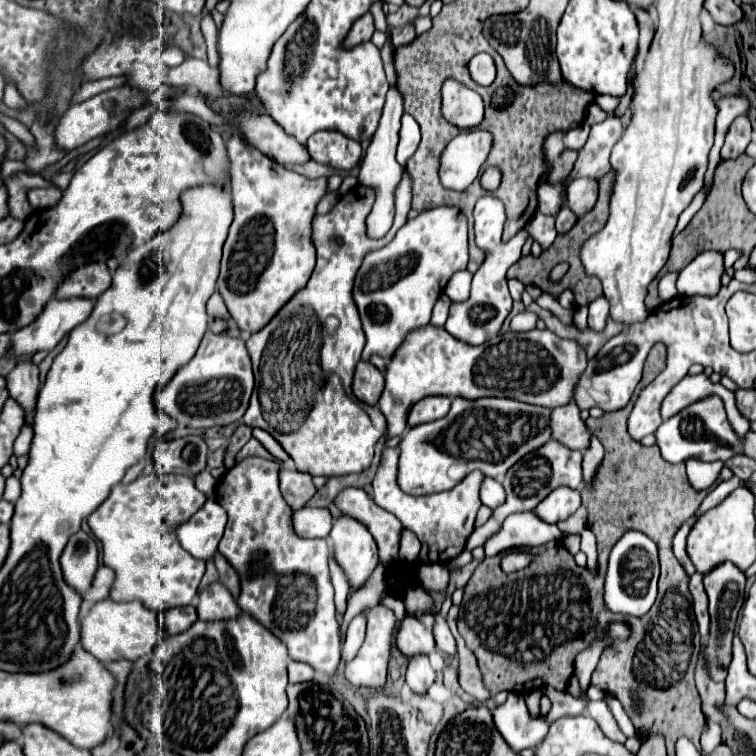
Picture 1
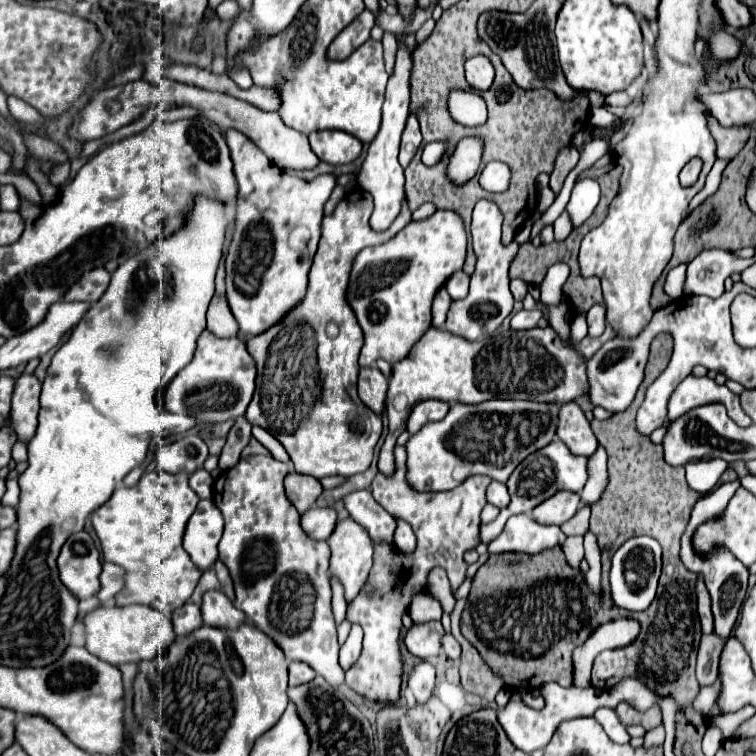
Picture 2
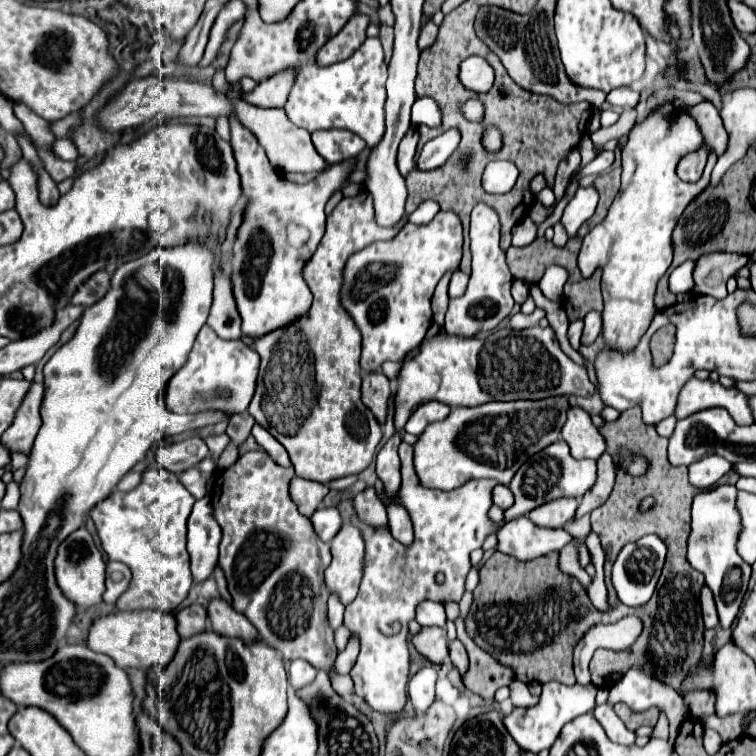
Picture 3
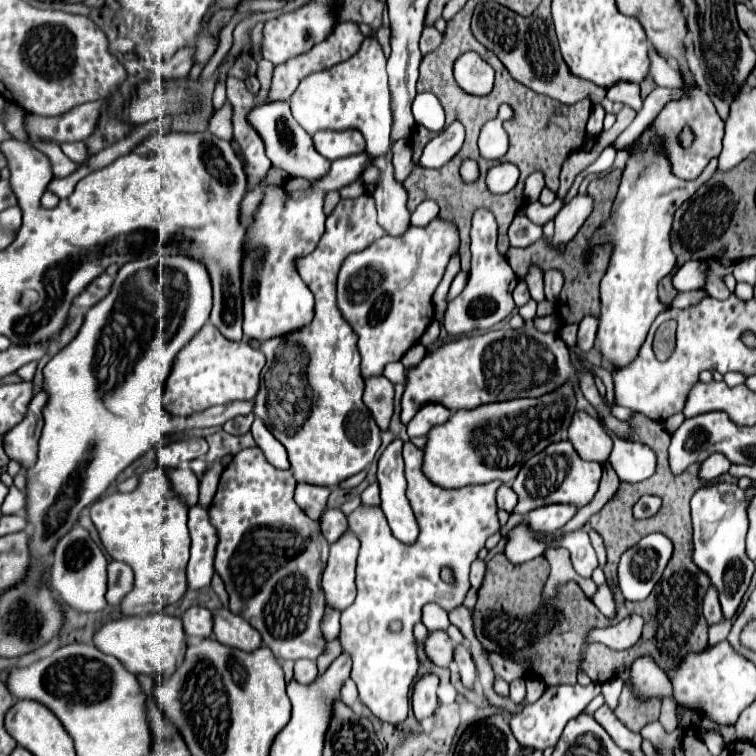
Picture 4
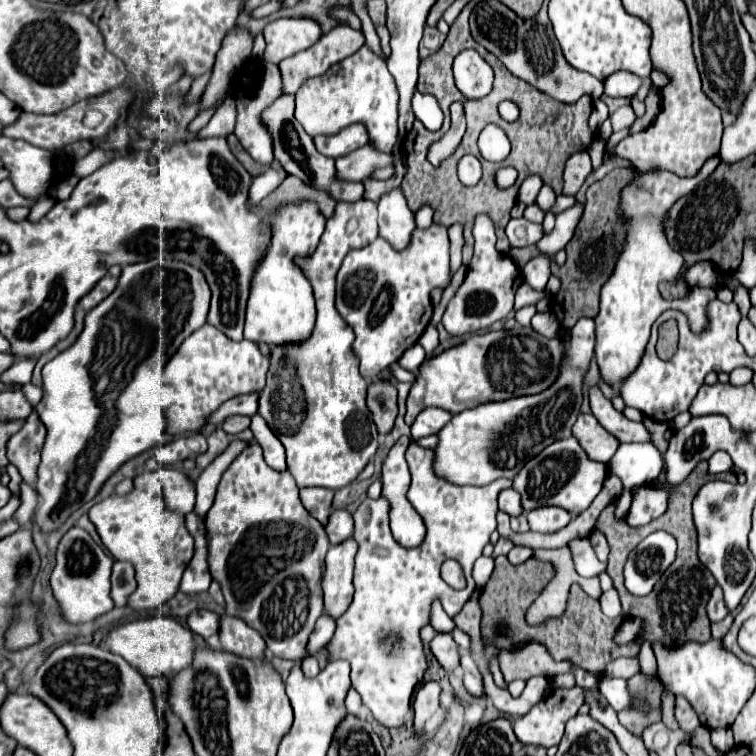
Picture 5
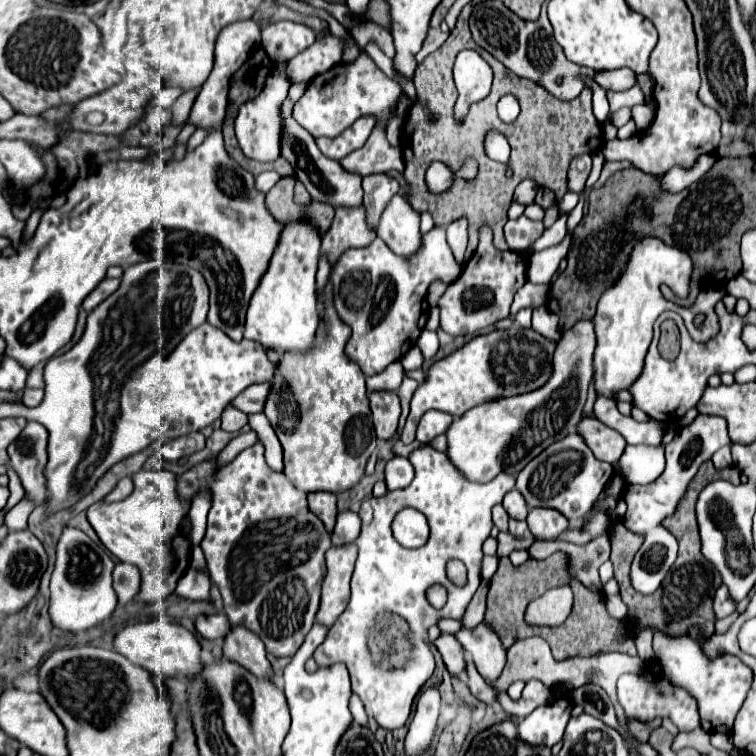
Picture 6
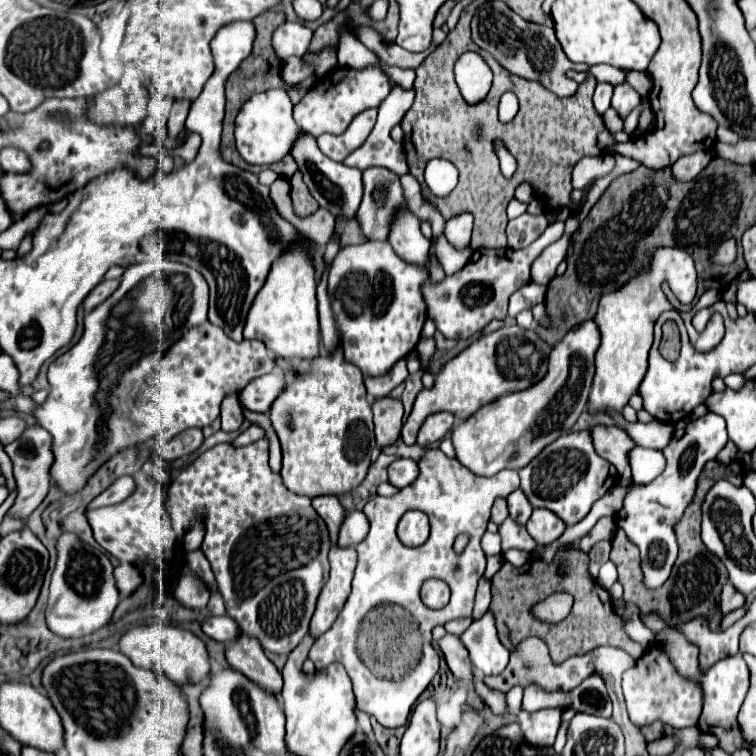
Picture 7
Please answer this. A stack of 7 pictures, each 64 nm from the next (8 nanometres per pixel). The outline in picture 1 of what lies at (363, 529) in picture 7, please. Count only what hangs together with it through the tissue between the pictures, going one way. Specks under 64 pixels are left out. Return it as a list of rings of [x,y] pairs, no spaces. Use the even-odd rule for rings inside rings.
[[[300,508],[292,512],[292,528],[300,538],[326,538],[332,528],[332,514],[326,508]]]

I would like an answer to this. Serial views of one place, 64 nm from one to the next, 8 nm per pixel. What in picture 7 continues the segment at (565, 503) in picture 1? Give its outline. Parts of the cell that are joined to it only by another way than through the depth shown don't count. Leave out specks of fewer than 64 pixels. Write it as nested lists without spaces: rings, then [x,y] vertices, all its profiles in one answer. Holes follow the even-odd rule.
[[[534,508],[528,524],[528,534],[536,540],[536,544],[550,544],[554,540],[558,540],[566,528],[566,524],[552,514],[550,510],[542,510],[542,508]]]

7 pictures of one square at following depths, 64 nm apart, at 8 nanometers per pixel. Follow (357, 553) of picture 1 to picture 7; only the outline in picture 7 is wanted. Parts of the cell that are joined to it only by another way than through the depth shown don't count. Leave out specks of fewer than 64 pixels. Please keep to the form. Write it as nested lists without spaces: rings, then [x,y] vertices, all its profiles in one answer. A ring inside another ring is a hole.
[[[332,546],[328,552],[328,560],[330,560],[330,578],[322,588],[310,624],[310,634],[316,638],[334,624],[334,620],[338,618],[340,610],[344,608],[350,596],[350,582],[356,568],[356,548]]]

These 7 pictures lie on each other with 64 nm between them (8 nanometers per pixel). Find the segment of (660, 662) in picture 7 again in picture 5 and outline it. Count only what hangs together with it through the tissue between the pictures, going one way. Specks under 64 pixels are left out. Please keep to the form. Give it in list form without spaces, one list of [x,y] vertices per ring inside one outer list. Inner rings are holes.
[[[608,678],[606,682],[600,682],[600,694],[616,712],[632,704],[632,696],[628,694],[624,678]],[[682,696],[676,698],[676,720],[680,724],[680,730],[684,730],[686,734],[694,732],[700,726],[700,720],[698,720],[694,708]]]

